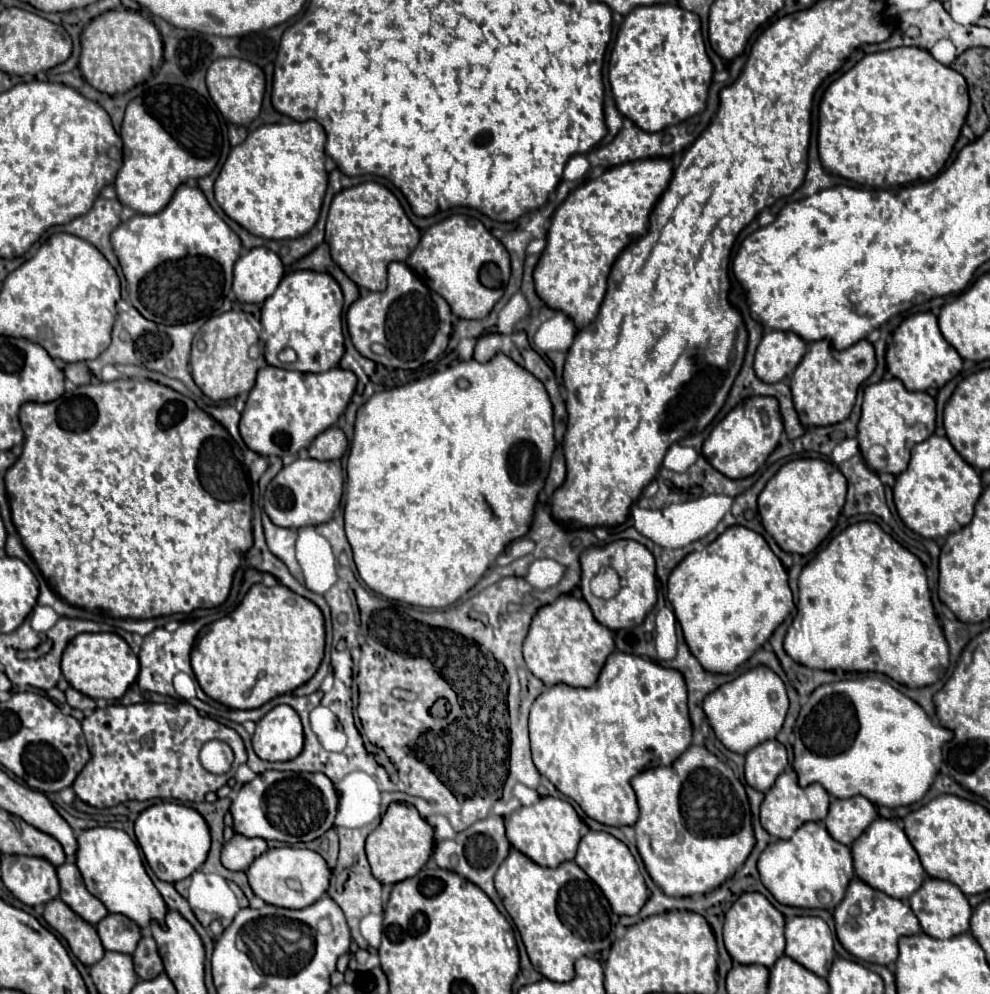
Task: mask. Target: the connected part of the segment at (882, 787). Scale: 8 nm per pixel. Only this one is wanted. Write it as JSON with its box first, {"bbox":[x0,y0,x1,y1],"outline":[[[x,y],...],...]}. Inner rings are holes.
{"bbox":[793,675,953,805],"outline":[[[863,675],[819,685],[811,693],[795,723],[793,769],[799,777],[801,787],[821,783],[833,797],[839,799],[863,795],[873,801],[873,805],[911,805],[915,801],[921,801],[929,791],[943,763],[943,743],[951,739],[953,733],[945,727],[933,725],[921,705],[917,705],[913,699],[909,699],[877,675]]]}

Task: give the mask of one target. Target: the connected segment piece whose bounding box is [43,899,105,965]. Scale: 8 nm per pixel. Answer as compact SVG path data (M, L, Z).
M61 899L49 901L45 905L43 917L55 931L63 935L63 939L69 943L71 953L83 965L93 965L105 955L103 943L95 927L89 925L85 919L81 919L77 913L73 913Z

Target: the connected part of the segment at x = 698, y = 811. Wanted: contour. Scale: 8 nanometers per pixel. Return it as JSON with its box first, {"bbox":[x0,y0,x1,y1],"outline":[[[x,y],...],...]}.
{"bbox":[633,745,755,897],"outline":[[[689,745],[669,767],[655,767],[633,779],[639,803],[637,851],[651,879],[671,897],[707,893],[729,879],[749,857],[755,835],[745,787],[731,767],[703,745]]]}

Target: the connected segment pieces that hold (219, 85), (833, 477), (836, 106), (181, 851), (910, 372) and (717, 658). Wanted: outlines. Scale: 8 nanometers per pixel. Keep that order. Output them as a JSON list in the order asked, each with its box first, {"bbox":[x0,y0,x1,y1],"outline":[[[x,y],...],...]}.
[{"bbox":[207,57,265,127],"outline":[[[223,57],[211,63],[207,71],[207,89],[213,103],[217,105],[217,109],[221,109],[221,115],[225,119],[229,119],[235,125],[247,127],[261,111],[261,101],[265,93],[265,75],[263,69],[253,65],[251,61],[237,57]]]},{"bbox":[759,459,847,553],"outline":[[[799,459],[785,463],[771,477],[759,495],[759,515],[765,531],[787,553],[811,553],[835,527],[843,509],[847,479],[843,473],[821,459]]]},{"bbox":[819,47,969,187],"outline":[[[897,47],[891,51],[865,55],[853,69],[843,73],[839,79],[835,79],[827,87],[823,101],[819,105],[819,157],[821,157],[823,169],[833,175],[839,175],[839,177],[845,177],[855,183],[869,185],[869,187],[895,187],[895,185],[907,185],[907,183],[915,183],[915,181],[929,181],[943,169],[945,161],[949,159],[953,145],[965,123],[967,111],[969,111],[969,95],[967,95],[967,83],[965,83],[963,75],[959,75],[951,67],[933,59],[933,55],[929,51],[917,49],[917,47]]]},{"bbox":[135,803,211,883],"outline":[[[155,803],[147,807],[135,821],[135,837],[153,873],[167,883],[177,883],[201,869],[211,845],[205,819],[195,809],[181,803]]]},{"bbox":[887,311,963,391],"outline":[[[931,311],[909,315],[897,327],[887,347],[887,369],[893,377],[901,379],[909,391],[941,389],[949,379],[953,379],[961,371],[961,367],[963,367],[963,359],[945,341],[945,337],[939,331],[937,317]]]},{"bbox":[667,527,795,673],"outline":[[[729,527],[705,549],[689,553],[669,575],[667,597],[677,621],[681,623],[685,641],[689,641],[689,649],[693,649],[693,655],[701,665],[705,665],[705,669],[713,669],[713,673],[733,673],[743,665],[795,607],[783,563],[771,551],[767,541],[747,527]]]}]

